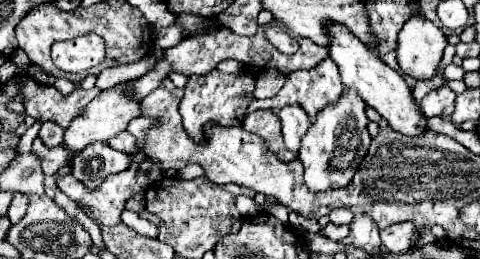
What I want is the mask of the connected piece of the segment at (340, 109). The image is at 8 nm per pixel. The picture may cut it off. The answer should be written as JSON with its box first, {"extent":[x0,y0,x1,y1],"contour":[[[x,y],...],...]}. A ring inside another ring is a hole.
{"extent":[300,88,370,192],"contour":[[[344,88],[340,100],[322,108],[316,114],[314,124],[304,134],[300,146],[300,162],[304,164],[304,180],[312,192],[324,192],[328,188],[344,188],[350,184],[354,172],[358,170],[362,158],[370,146],[366,118],[366,102],[354,88]]]}

